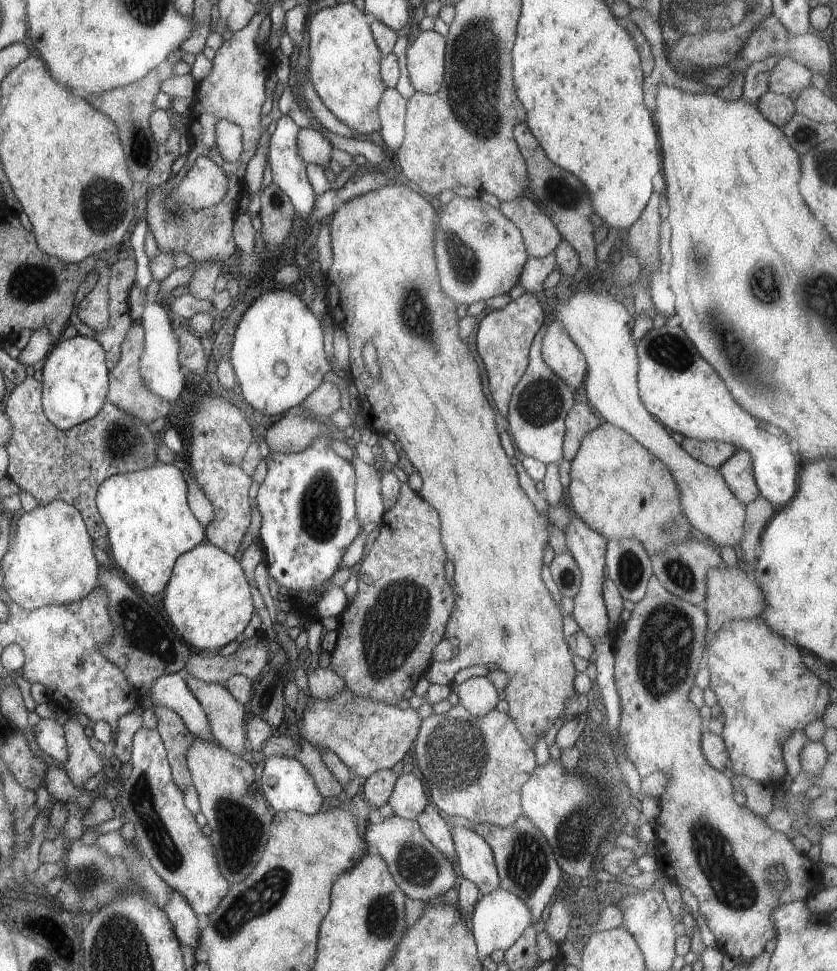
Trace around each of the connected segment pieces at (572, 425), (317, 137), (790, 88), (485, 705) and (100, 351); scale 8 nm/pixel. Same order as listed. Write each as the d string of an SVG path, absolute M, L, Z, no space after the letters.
M573 403L564 420L565 434L562 442L562 458L573 460L583 436L599 426L599 418L593 414L589 405Z
M299 128L296 139L298 155L304 163L319 164L324 167L330 161L330 142L313 128Z
M781 57L768 74L768 90L778 95L793 97L810 84L813 73L791 57Z
M470 677L455 688L458 703L471 716L485 716L497 704L496 688L485 677Z
M77 333L70 339L60 338L52 345L44 358L40 383L43 385L41 400L45 416L59 430L67 430L76 424L85 422L95 416L106 401L108 387L108 368L105 364L104 348L97 341Z

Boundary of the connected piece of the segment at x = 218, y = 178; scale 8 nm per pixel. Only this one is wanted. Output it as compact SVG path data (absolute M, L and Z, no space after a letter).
M198 156L177 188L195 190L191 196L197 200L197 208L206 209L221 200L227 183L223 171L211 159Z

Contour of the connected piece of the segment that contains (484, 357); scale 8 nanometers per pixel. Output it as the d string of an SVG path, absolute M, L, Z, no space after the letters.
M527 291L515 300L511 300L501 310L493 310L485 316L475 336L477 352L487 372L489 396L501 416L508 415L508 402L515 384L528 366L528 353L532 339L546 320L545 311L535 299L533 293Z

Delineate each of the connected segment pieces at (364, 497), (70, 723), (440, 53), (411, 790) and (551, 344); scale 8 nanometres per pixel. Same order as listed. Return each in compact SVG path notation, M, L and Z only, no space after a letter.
M353 456L349 461L356 476L354 490L355 516L361 526L369 522L378 523L385 512L381 495L379 476L377 471L369 465Z
M75 718L67 719L62 727L67 751L63 770L80 791L86 791L83 789L85 781L103 768L101 756L91 749L83 733L83 727Z
M420 31L405 51L408 79L414 91L432 95L439 90L443 80L445 36L433 31Z
M400 773L387 804L393 810L393 815L403 820L415 820L429 803L425 798L425 792L422 780L411 773Z
M552 319L540 342L540 354L545 365L575 391L583 382L586 362L579 348L567 336L563 324Z

